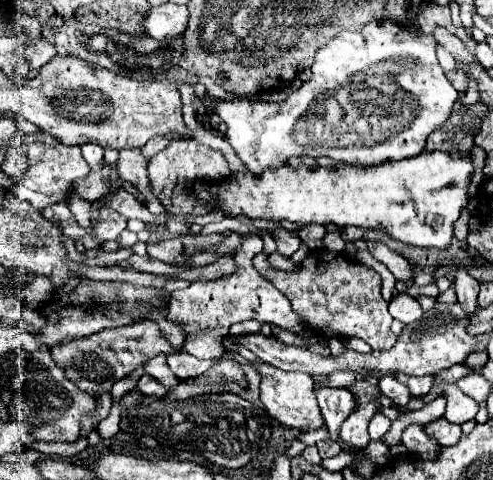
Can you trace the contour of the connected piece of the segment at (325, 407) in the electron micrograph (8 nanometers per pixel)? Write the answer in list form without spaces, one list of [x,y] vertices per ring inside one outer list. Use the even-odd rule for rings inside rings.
[[[315,387],[315,395],[332,440],[338,442],[342,450],[359,453],[361,447],[347,445],[338,436],[339,427],[349,417],[349,413],[353,413],[357,407],[357,401],[353,399],[353,395],[347,389],[331,389],[331,387],[325,387],[325,389]]]

